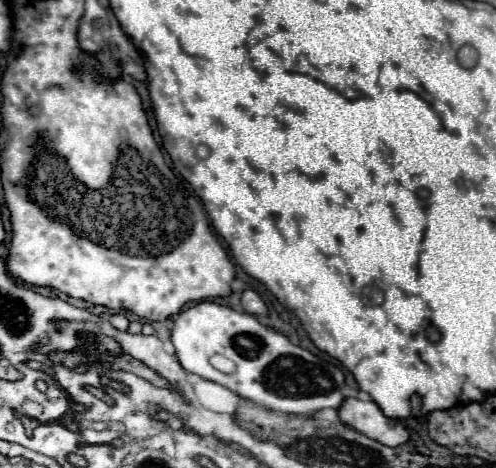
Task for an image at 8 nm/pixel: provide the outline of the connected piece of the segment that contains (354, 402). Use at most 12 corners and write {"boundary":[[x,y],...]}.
{"boundary":[[345,398],[343,424],[381,444],[409,438],[401,422],[387,418],[373,400]]}

